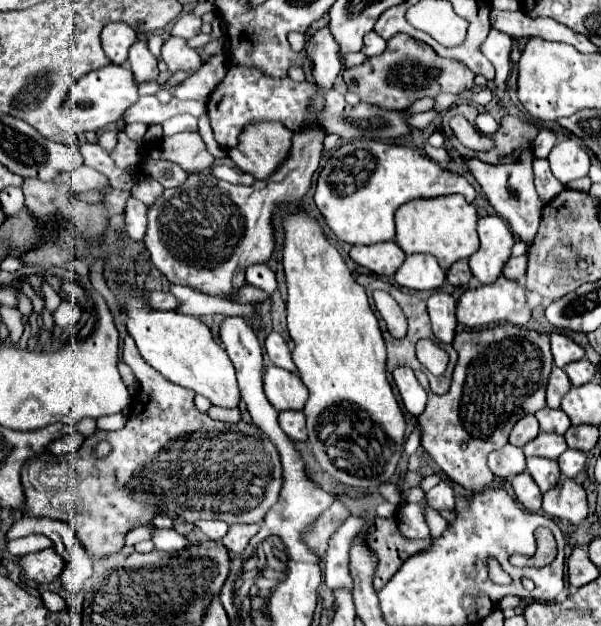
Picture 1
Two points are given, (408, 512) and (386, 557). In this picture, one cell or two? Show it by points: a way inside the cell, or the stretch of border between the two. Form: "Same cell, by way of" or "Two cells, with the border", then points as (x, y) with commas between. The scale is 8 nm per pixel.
Two cells, with the border (394, 517), (397, 520), (397, 525), (399, 526), (401, 533), (404, 535), (404, 538), (430, 538)

